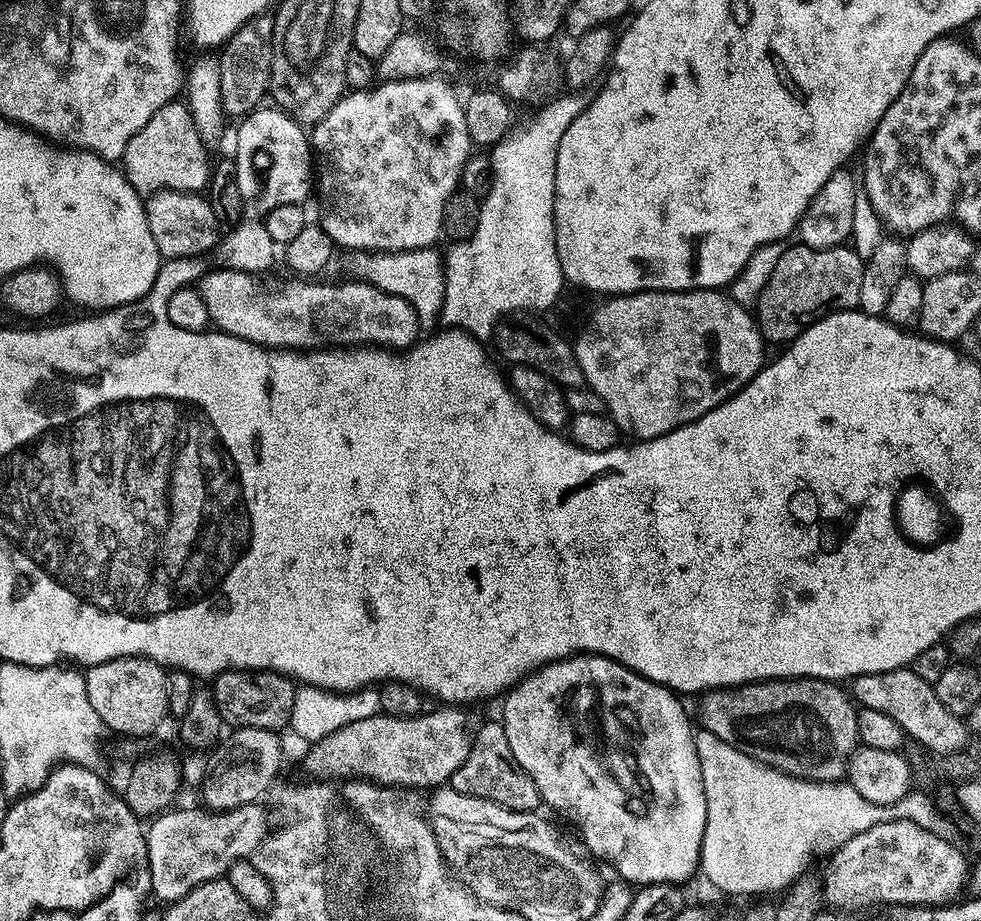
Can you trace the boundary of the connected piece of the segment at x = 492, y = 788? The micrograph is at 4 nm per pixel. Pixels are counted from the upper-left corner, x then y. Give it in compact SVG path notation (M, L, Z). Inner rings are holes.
M499 719L475 729L470 754L466 754L466 762L462 762L462 766L458 766L452 775L450 786L462 794L486 798L515 812L536 812L542 804L538 786L534 786L534 778L530 778L530 774L518 766L518 758L514 758L514 750L510 750L510 741L506 738L506 730Z

